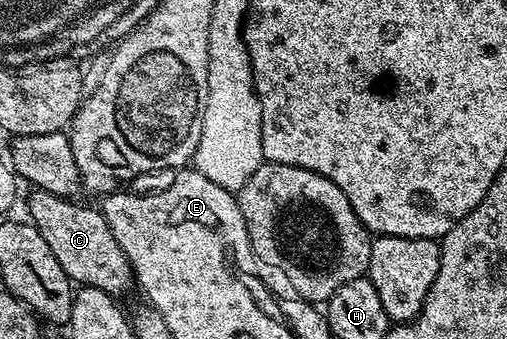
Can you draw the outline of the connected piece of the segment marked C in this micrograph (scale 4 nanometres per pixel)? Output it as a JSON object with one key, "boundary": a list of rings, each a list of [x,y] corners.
{"boundary":[[[36,189],[34,193],[27,202],[30,221],[41,232],[41,236],[45,236],[45,244],[49,244],[53,256],[57,256],[57,264],[65,268],[72,283],[101,288],[112,296],[120,296],[133,286],[135,274],[102,212],[78,206],[78,201],[59,198],[44,190]]]}

